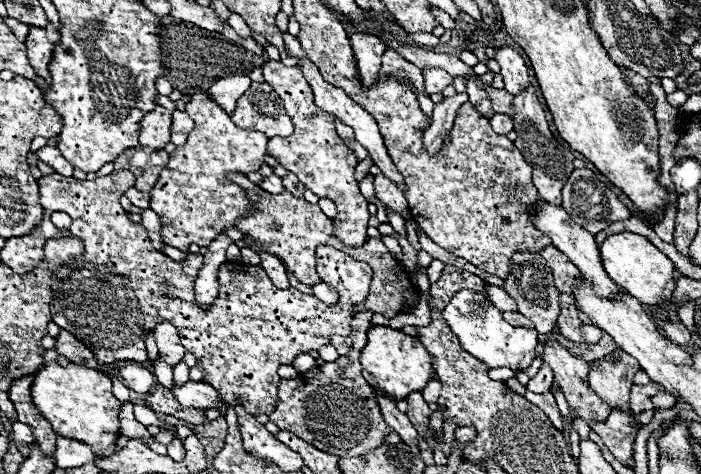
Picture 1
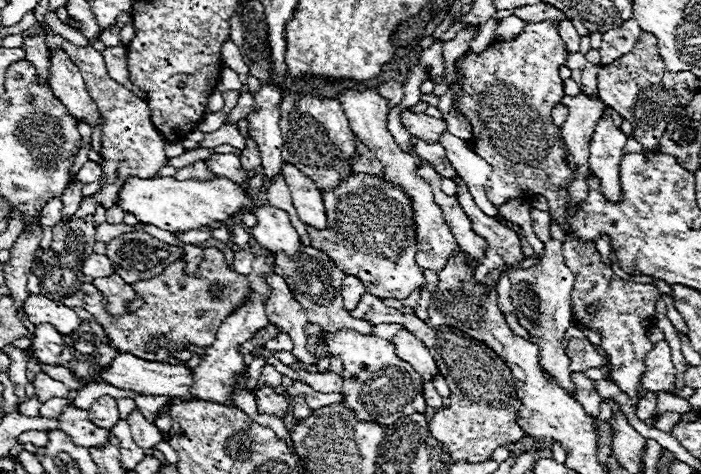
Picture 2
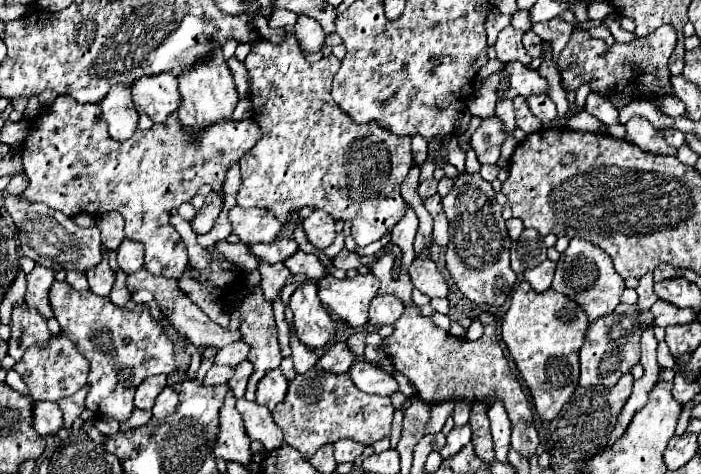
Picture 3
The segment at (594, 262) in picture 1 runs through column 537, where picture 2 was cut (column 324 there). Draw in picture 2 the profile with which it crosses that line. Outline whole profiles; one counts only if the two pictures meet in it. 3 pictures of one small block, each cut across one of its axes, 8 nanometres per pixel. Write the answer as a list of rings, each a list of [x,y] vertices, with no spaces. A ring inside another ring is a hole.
[[[286,162],[282,164],[282,174],[290,188],[290,196],[300,220],[316,228],[326,228],[326,210],[322,204],[322,194],[314,186],[314,180],[308,180],[308,176]]]

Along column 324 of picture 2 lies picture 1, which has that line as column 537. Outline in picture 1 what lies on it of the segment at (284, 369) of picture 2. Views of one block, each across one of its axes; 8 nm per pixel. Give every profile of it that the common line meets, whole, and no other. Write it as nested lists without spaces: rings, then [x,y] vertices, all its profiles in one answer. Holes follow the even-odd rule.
[[[542,364],[540,370],[538,370],[538,374],[530,378],[530,382],[526,384],[526,388],[528,388],[530,392],[548,392],[550,386],[552,386],[552,382],[554,382],[552,370],[550,370],[546,364]]]

